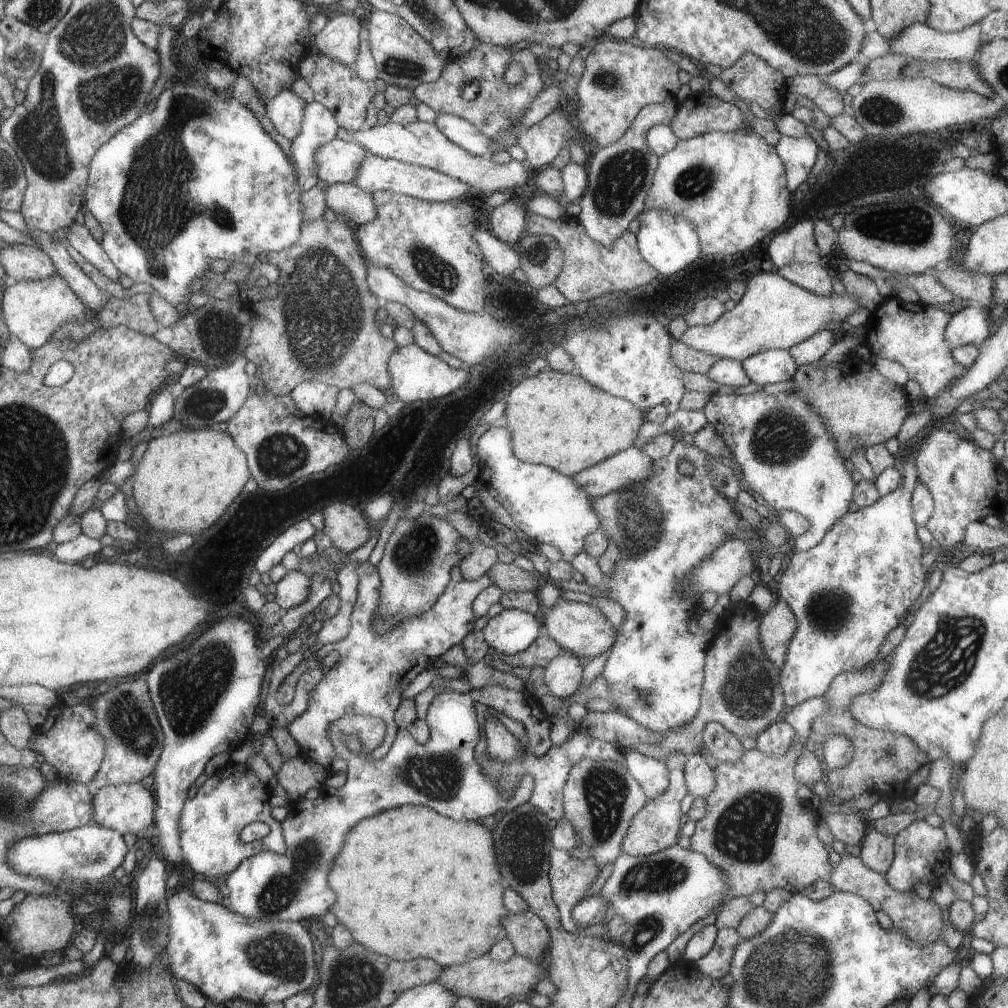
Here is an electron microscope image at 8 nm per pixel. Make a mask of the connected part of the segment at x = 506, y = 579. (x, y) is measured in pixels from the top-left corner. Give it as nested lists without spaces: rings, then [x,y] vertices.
[[[494,563],[486,574],[494,585],[503,590],[504,594],[510,591],[536,593],[542,580],[536,573],[530,574],[515,563]]]

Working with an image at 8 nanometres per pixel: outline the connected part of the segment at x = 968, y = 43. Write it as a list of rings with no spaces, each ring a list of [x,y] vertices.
[[[914,23],[905,31],[900,32],[898,36],[887,41],[889,44],[889,52],[895,55],[905,56],[908,62],[911,60],[938,62],[960,61],[963,58],[974,59],[984,40],[984,34],[978,23],[966,27],[957,33],[937,31],[930,28],[926,23]]]

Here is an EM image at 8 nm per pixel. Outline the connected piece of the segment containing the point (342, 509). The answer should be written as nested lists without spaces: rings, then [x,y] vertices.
[[[338,502],[325,506],[321,513],[325,522],[322,534],[330,536],[332,547],[340,552],[348,555],[371,539],[370,523],[356,506]]]

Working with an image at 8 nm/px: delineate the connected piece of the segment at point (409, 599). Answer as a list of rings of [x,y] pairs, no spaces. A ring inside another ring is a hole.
[[[427,510],[417,517],[400,516],[385,545],[383,557],[375,566],[381,577],[381,602],[373,620],[373,630],[386,635],[406,619],[432,610],[451,583],[452,568],[470,554],[470,543],[450,521],[431,515]]]

